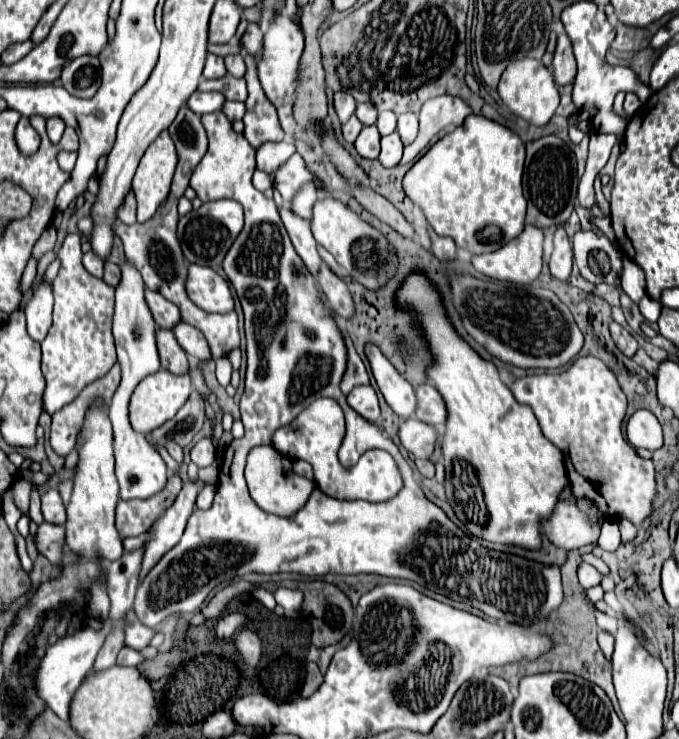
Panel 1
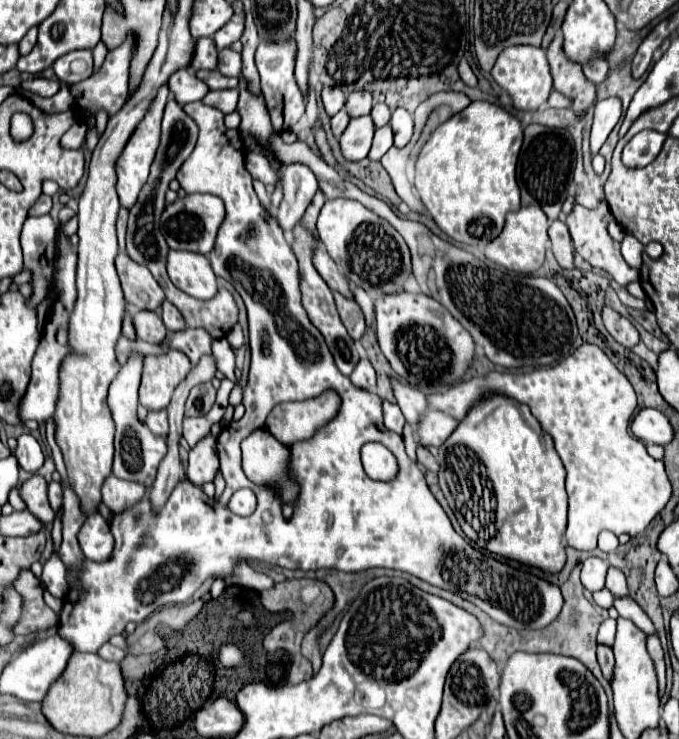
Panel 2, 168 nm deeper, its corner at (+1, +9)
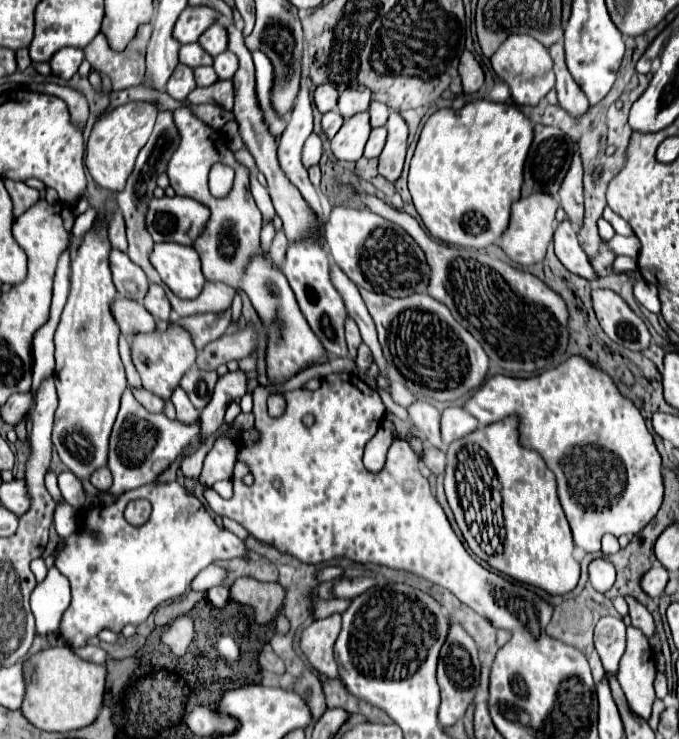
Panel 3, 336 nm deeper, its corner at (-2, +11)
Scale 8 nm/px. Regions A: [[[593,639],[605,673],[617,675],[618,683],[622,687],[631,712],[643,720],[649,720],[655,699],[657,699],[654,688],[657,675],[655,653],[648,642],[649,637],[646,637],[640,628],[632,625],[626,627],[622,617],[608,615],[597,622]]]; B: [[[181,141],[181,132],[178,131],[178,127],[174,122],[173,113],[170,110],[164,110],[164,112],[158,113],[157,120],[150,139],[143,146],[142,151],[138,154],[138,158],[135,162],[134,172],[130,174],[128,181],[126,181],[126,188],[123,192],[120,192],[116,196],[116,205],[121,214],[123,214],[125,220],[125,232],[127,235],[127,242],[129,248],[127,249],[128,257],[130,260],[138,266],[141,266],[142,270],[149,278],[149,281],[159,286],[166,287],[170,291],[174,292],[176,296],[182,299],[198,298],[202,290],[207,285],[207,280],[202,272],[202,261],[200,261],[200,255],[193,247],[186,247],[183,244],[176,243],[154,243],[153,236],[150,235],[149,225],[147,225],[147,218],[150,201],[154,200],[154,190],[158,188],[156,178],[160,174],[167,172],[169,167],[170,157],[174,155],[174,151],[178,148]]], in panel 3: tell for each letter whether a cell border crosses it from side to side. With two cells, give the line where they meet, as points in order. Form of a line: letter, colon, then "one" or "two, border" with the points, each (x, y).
A: two, border (627, 627), (625, 630), (624, 650), (618, 660), (617, 674)
B: two, border (155, 243), (150, 255), (150, 261), (165, 286)

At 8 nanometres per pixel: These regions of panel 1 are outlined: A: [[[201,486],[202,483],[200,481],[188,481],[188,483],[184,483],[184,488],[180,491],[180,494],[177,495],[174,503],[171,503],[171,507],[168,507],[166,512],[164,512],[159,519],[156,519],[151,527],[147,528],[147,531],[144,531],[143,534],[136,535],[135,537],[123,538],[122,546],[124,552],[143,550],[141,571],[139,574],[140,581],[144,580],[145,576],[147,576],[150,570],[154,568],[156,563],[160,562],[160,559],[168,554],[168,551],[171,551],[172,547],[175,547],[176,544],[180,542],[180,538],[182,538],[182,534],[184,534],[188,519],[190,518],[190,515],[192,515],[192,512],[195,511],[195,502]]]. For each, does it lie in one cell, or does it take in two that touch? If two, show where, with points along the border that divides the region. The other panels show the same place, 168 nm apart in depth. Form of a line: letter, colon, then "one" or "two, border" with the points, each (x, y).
A: one

